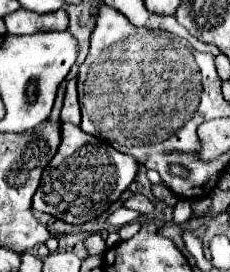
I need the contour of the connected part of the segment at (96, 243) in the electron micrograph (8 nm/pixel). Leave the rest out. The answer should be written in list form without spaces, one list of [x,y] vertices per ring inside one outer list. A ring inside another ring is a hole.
[[[89,234],[87,240],[83,242],[83,246],[87,248],[89,254],[103,254],[105,252],[105,240],[101,238],[101,234]]]

